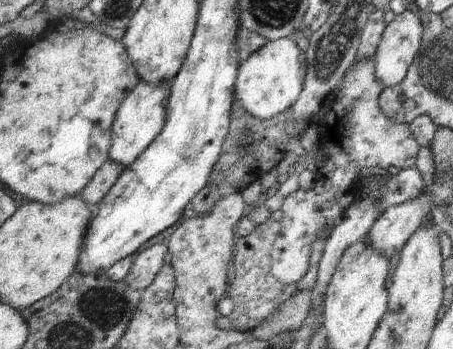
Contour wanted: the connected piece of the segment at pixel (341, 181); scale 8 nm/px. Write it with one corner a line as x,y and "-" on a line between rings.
363,58
360,60
354,61
354,64
350,66
350,68
344,73
342,80
338,84
337,87
334,87
334,90
329,93
329,97
323,102
322,109
323,109
323,117
315,125
318,134
320,135
320,147
324,152
324,165
321,165
320,168
315,170
315,182
316,184
310,190
303,191
303,190
296,190
292,194
289,194
286,199
283,201
283,206
280,209
284,216
281,220
282,226
279,235
276,237
276,240
273,244
273,251
271,252
272,257
272,274
284,284
294,284
298,281
303,279
303,276
308,272
309,261
310,257
312,256
312,245
320,239
322,235
322,230
326,230
329,232
327,235
327,239
332,232
332,229
340,223
340,221
345,217
345,212
347,211
348,207
356,200
361,197
361,194
364,192
364,187
361,184
361,181
358,179
358,174
361,173
361,169
365,169
367,167
375,167
375,166
382,166
387,167
390,165
394,165
399,167
399,169
404,168
413,168
415,166
415,161
417,157
417,152
420,149
420,145
417,143
413,132
410,130
409,124
402,124
396,121
393,121
391,118
388,118
381,110
378,104
378,97
381,95
381,92
384,90
384,85
378,80
378,77
375,73
374,68
374,61
371,58

